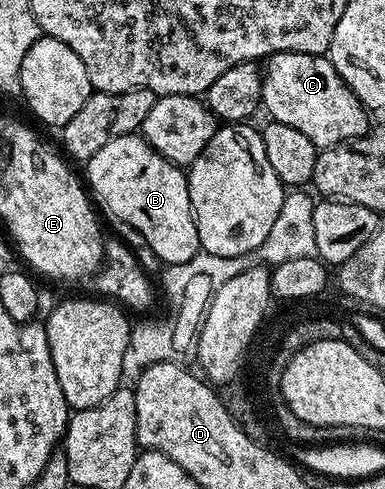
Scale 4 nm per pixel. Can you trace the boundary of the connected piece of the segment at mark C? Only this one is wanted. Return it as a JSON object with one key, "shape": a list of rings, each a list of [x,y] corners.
{"shape":[[[280,51],[276,55],[269,55],[262,67],[262,93],[260,102],[263,110],[269,111],[271,118],[282,125],[291,125],[306,137],[317,149],[332,147],[336,143],[344,143],[347,139],[359,139],[360,136],[369,134],[369,112],[354,97],[354,93],[338,77],[338,69],[334,69],[332,60],[327,54],[311,55],[310,53],[294,53],[293,51]]]}

